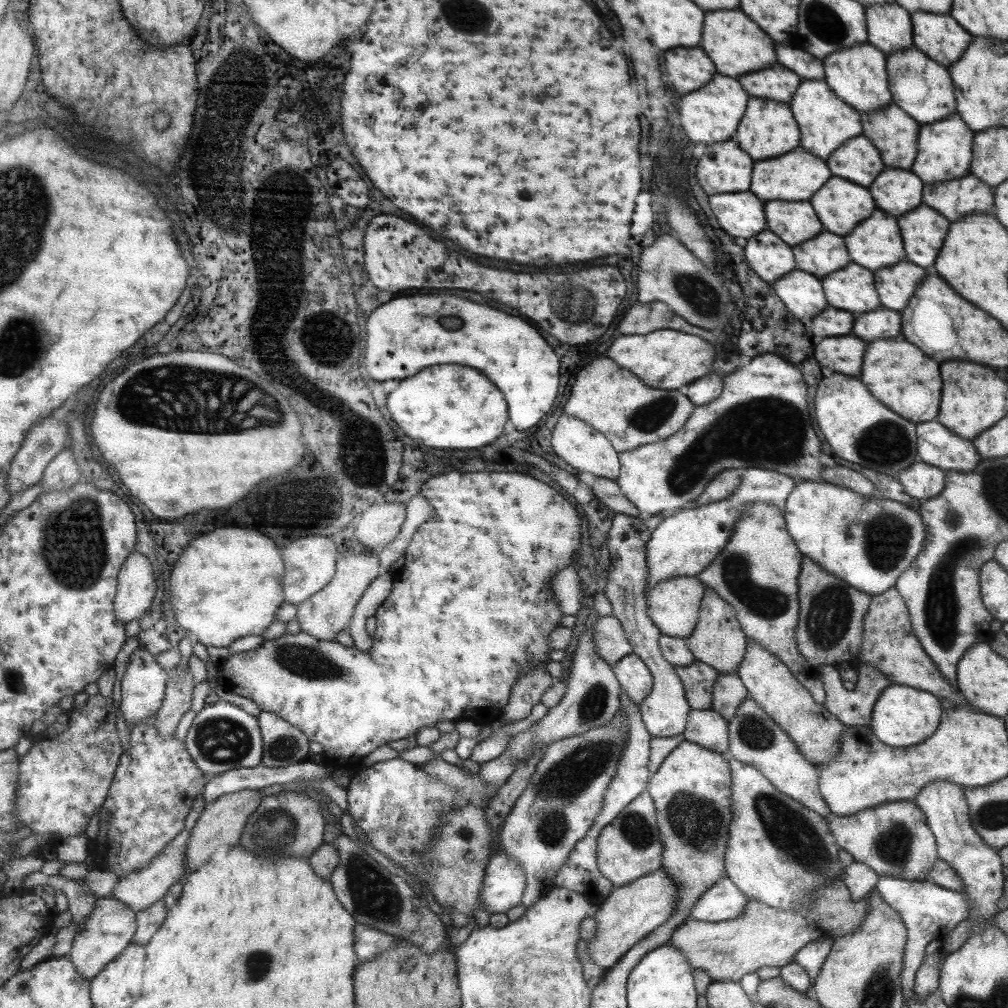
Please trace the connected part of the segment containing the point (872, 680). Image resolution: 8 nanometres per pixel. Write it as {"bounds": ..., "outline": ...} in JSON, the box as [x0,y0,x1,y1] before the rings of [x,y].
{"bounds":[818,664,892,727],"outline":[[[828,664],[818,665],[823,689],[826,698],[823,702],[824,706],[830,713],[838,717],[838,719],[848,726],[866,726],[870,727],[873,717],[875,702],[879,699],[881,692],[886,690],[892,682],[888,680],[882,672],[869,666],[869,664],[857,665],[859,671],[858,680],[856,680],[854,690],[847,690],[842,683],[838,668],[836,666],[828,666]]]}

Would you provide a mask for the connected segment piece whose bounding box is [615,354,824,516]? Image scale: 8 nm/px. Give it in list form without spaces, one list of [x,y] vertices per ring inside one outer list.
[[[762,354],[751,360],[746,366],[739,366],[733,373],[724,375],[724,389],[721,396],[709,402],[708,405],[696,406],[692,416],[686,421],[684,428],[678,430],[672,437],[664,440],[639,446],[634,450],[619,452],[621,461],[621,476],[615,481],[618,483],[623,496],[630,500],[637,510],[641,513],[648,513],[656,516],[658,513],[671,514],[676,509],[683,509],[691,505],[696,499],[700,498],[705,493],[706,485],[713,480],[719,473],[728,468],[754,468],[754,466],[762,466],[766,470],[778,470],[780,474],[790,474],[790,477],[797,481],[813,480],[820,482],[823,480],[824,466],[820,464],[820,440],[816,440],[816,430],[812,426],[812,418],[808,414],[808,402],[806,402],[806,392],[808,386],[800,374],[798,368],[794,368],[792,364],[788,364],[786,360],[782,360],[776,354]]]

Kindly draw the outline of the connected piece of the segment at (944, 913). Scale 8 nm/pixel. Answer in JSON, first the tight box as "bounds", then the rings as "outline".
{"bounds":[875,876,971,998],"outline":[[[881,876],[876,883],[875,889],[881,897],[892,907],[904,921],[908,936],[904,957],[904,969],[902,969],[902,988],[904,988],[904,998],[912,997],[915,986],[915,977],[925,958],[926,946],[932,940],[943,939],[948,933],[956,928],[962,920],[967,920],[971,916],[969,898],[964,892],[954,892],[946,890],[937,884],[927,880],[926,882],[912,882],[902,880],[893,876]]]}

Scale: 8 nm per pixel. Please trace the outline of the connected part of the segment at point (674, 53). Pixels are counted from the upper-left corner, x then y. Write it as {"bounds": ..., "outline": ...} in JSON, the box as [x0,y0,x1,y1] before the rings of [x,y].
{"bounds":[664,48,717,94],"outline":[[[700,48],[668,50],[664,54],[672,86],[679,94],[694,92],[713,80],[717,74],[717,67],[713,59],[708,56]]]}

